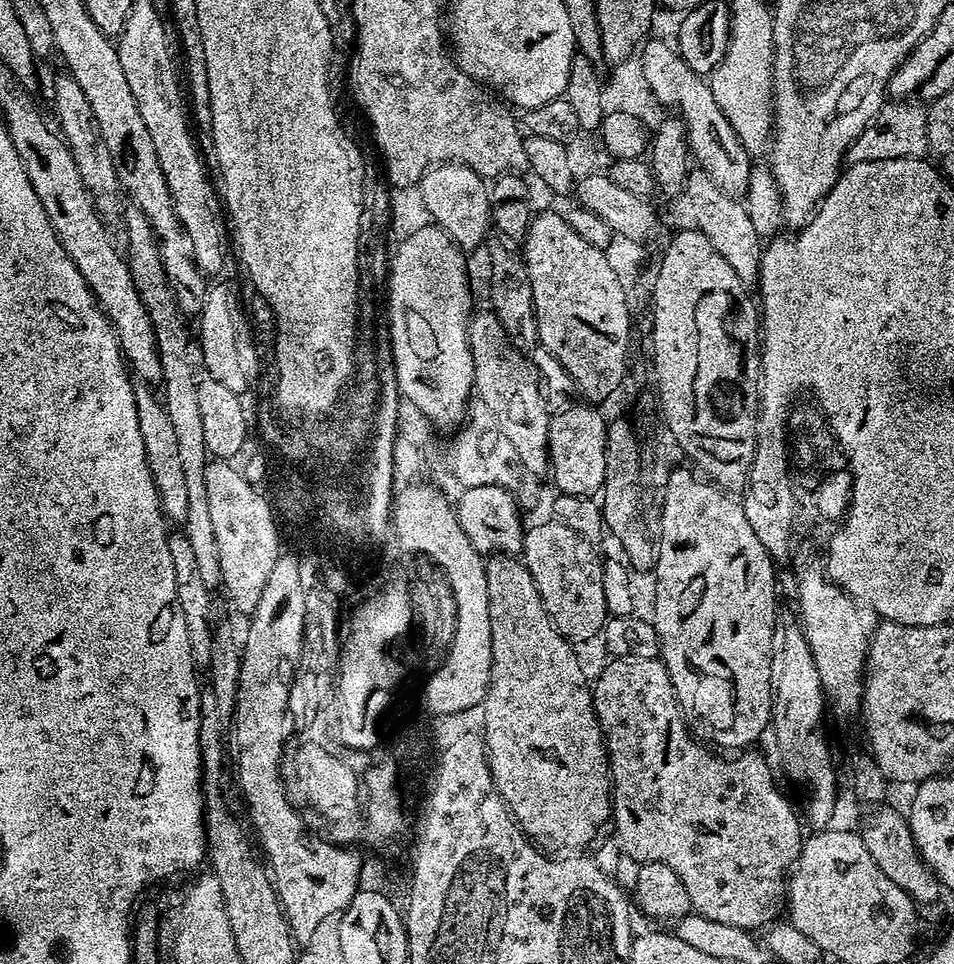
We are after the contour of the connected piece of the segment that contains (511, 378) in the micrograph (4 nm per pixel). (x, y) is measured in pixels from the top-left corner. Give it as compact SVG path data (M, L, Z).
M477 311L468 322L470 354L474 360L474 392L477 397L480 395L479 403L499 423L507 440L522 458L523 465L530 470L530 474L540 478L550 468L548 458L550 411L548 412L547 406L544 405L546 397L529 357L518 351L506 339L506 330L502 330L502 322L498 322L495 311L487 311Z

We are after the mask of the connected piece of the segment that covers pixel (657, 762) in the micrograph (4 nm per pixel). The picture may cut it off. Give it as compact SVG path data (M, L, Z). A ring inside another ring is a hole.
M612 658L591 689L592 705L608 751L608 770L612 774L610 820L616 823L621 850L637 865L662 862L670 866L682 878L686 894L690 894L691 911L702 918L747 930L773 923L786 908L786 877L800 853L802 835L801 817L798 812L796 817L791 802L776 789L767 758L752 752L756 750L717 754L697 740L680 713L663 659Z

